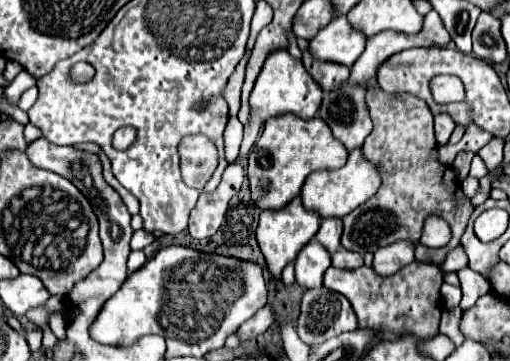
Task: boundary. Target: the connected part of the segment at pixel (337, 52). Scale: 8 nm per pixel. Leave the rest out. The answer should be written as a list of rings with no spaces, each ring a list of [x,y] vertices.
[[[337,16],[327,24],[311,42],[311,54],[319,60],[331,60],[345,66],[351,66],[361,52],[365,50],[367,36],[359,30],[355,30],[347,16]]]

